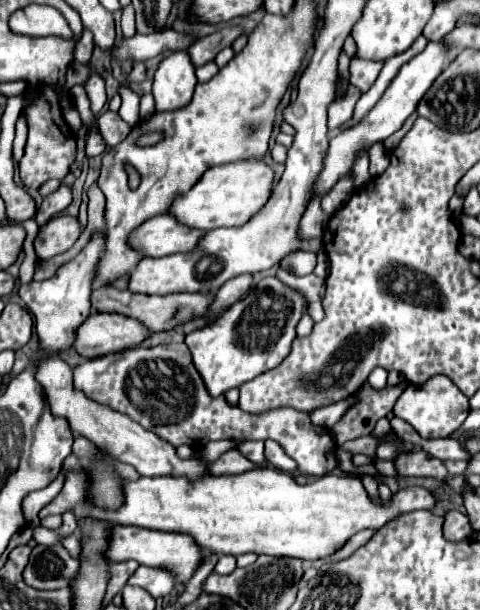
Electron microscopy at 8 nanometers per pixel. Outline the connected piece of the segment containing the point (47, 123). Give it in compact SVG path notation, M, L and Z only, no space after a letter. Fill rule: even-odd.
M40 88L40 96L34 106L26 108L26 116L28 116L28 142L26 142L26 152L18 164L24 186L38 190L44 182L52 178L62 182L76 160L76 136L62 118L62 110L54 90Z

